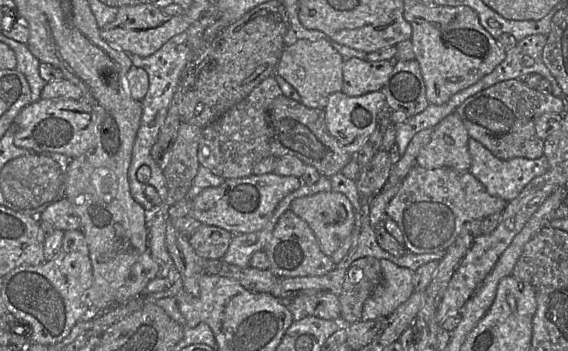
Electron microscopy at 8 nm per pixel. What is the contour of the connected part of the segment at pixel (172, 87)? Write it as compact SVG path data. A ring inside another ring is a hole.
M183 32L169 39L157 52L148 57L140 57L135 54L130 55L133 66L146 70L149 77L149 89L145 97L141 100L142 117L133 146L131 164L128 171L131 195L146 211L154 211L156 209L155 205L146 197L145 189L147 185L156 188L162 200L162 206L165 206L165 200L167 198L167 184L163 174L163 165L160 165L152 157L151 149L158 140L160 129L165 122L170 105L174 99L174 94L177 90L182 72L186 69L183 51L178 51L178 45L186 44L186 42L187 32ZM142 165L147 165L150 168L151 175L148 180L140 182L137 179L137 171Z

